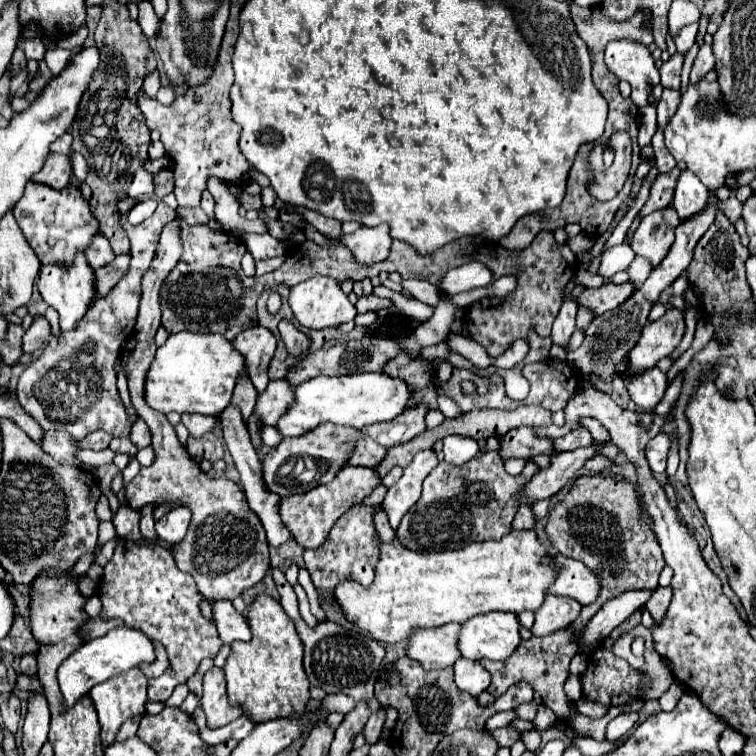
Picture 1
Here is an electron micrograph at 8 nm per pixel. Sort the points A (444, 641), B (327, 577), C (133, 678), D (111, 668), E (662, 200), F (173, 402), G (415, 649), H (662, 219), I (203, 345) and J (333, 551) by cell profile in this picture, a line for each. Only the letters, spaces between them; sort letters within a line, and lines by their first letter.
A G
B J
C
D
E
F I
H

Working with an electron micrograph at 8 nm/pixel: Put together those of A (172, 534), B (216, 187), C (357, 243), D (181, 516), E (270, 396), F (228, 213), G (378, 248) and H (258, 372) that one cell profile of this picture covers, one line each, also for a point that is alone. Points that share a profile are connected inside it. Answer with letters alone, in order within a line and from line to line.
A D
B F
C G
E
H

